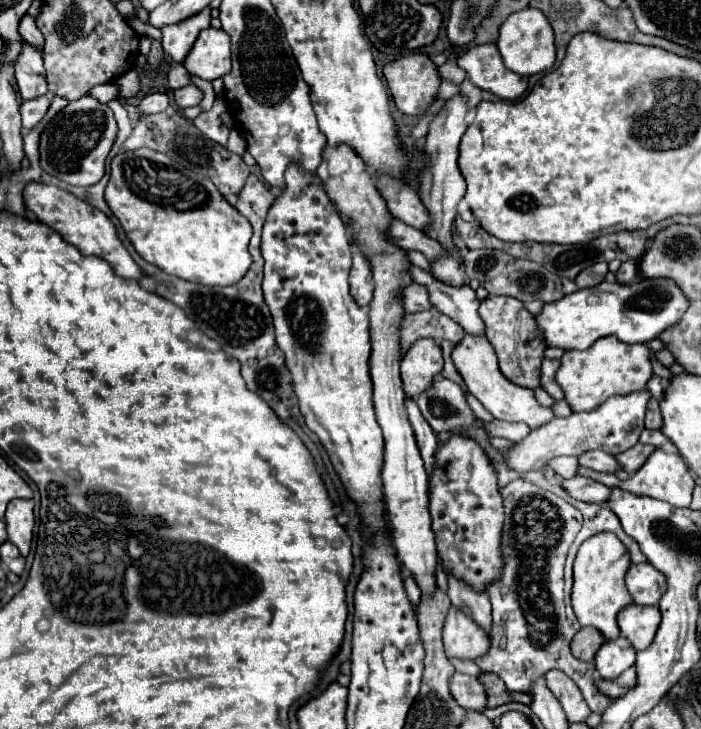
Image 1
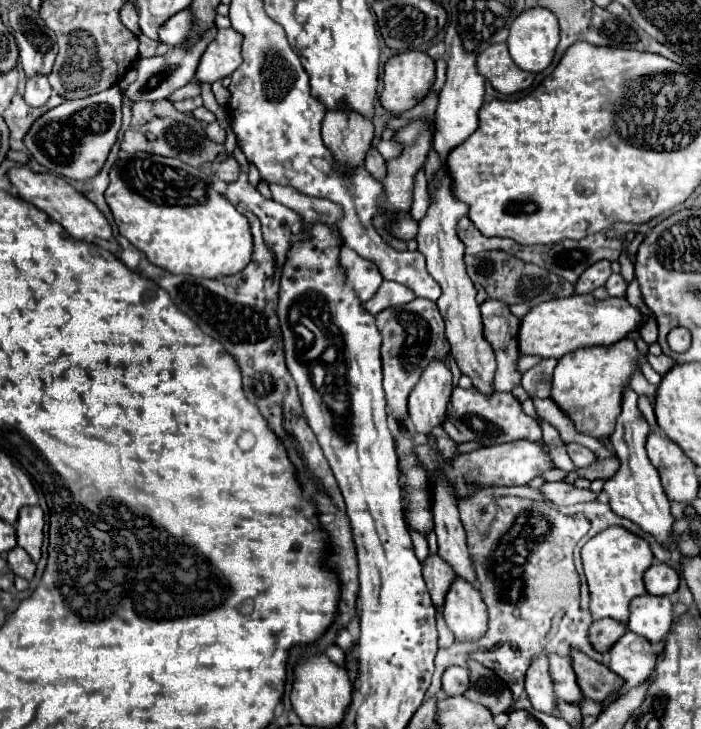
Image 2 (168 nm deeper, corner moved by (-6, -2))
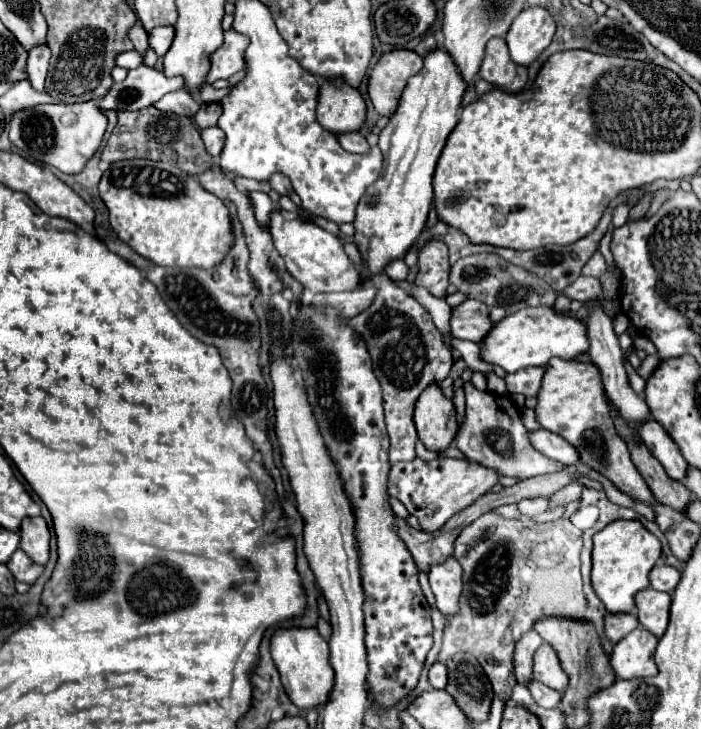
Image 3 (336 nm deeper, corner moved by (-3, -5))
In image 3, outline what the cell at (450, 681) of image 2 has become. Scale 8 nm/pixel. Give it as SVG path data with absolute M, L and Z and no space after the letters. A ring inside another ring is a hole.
M435 663L429 669L429 683L433 689L445 689L447 687L447 665L445 663Z

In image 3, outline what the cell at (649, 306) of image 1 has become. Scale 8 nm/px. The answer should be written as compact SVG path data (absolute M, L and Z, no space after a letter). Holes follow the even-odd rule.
M525 307L525 311L517 311L495 323L493 331L485 339L485 347L481 357L491 365L503 367L507 373L515 373L519 369L531 365L547 365L551 357L575 359L589 351L589 337L585 321L577 319L571 311L555 313L553 307Z

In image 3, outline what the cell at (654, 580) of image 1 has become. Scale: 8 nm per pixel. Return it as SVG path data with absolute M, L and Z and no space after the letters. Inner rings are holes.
M655 565L649 575L651 587L665 593L673 593L679 579L681 579L681 573L675 567L667 567L667 565Z

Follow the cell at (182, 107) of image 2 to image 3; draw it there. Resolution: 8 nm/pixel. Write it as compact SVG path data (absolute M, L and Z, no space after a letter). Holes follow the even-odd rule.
M185 89L175 91L165 95L161 101L155 103L157 109L165 111L165 113L175 113L175 115L185 115L185 117L193 117L199 111L199 101Z

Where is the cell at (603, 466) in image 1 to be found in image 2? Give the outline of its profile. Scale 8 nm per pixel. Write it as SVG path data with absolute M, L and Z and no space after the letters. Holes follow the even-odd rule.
M570 442L570 444L566 444L566 446L568 446L568 456L572 458L572 462L574 462L576 468L590 466L590 464L596 460L594 454L592 454L588 448L584 448L584 446L576 444L576 442Z

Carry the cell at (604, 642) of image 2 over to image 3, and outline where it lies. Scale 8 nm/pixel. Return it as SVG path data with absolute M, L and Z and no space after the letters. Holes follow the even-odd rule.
M605 615L605 637L615 645L619 643L627 633L637 629L637 617L635 615Z

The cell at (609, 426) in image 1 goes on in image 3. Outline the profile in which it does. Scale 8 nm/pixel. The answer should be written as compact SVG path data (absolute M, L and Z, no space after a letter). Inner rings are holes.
M415 457L413 461L399 461L389 473L389 495L399 499L407 511L417 517L423 531L433 533L443 527L455 513L475 503L481 495L491 491L499 483L501 475L481 463L469 459L439 457L435 461L423 461Z

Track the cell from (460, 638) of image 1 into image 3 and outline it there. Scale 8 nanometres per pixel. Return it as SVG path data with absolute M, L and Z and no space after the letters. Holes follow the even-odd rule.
M453 557L429 571L429 585L435 593L437 609L447 617L459 613L459 597L463 591L461 575L461 565Z

